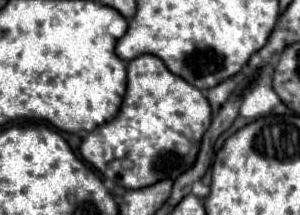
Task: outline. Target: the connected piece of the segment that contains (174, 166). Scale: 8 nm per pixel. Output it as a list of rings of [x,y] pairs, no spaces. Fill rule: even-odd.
[[[140,55],[128,63],[128,87],[118,115],[82,139],[80,155],[116,185],[142,189],[160,179],[178,179],[194,165],[210,119],[208,99],[196,87],[172,75],[158,57]]]

